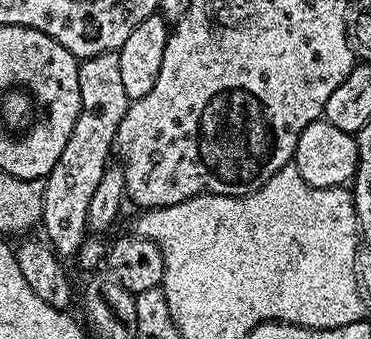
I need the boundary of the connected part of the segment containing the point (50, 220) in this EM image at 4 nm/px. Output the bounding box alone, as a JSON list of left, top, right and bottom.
[40,51,131,258]

